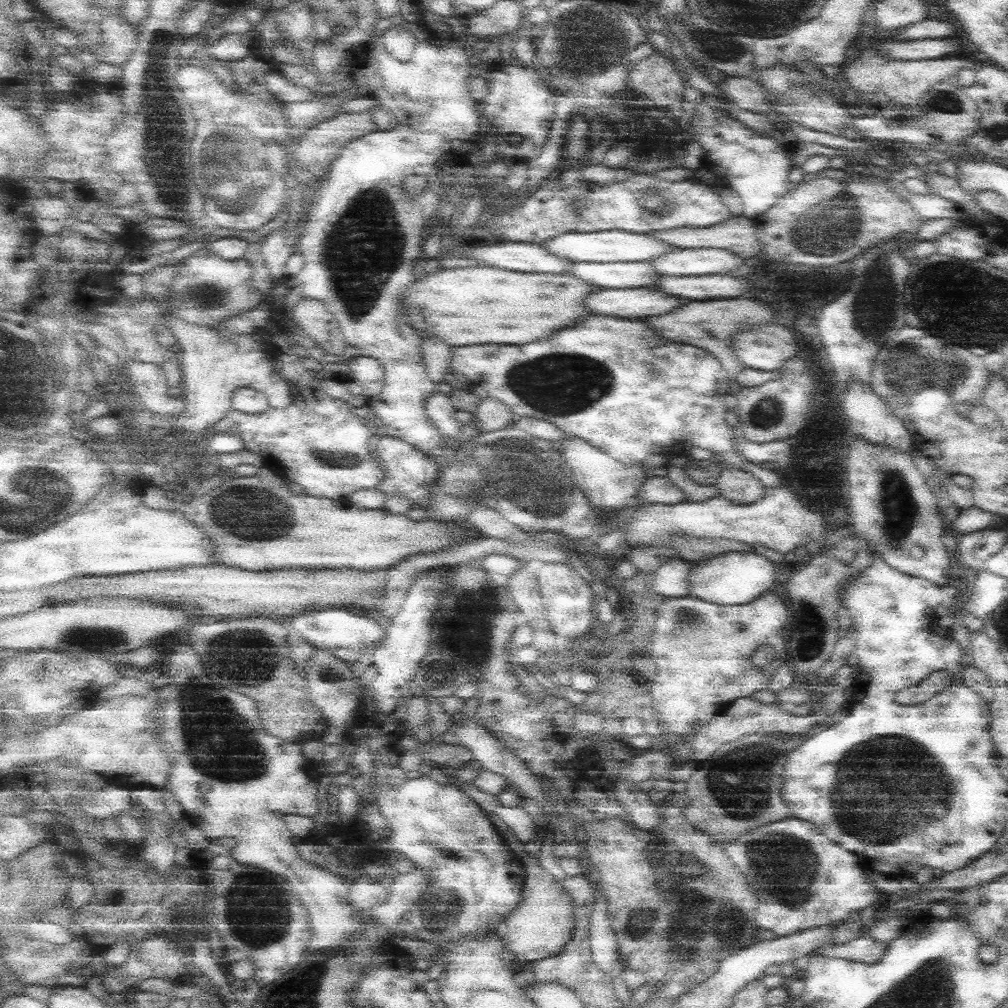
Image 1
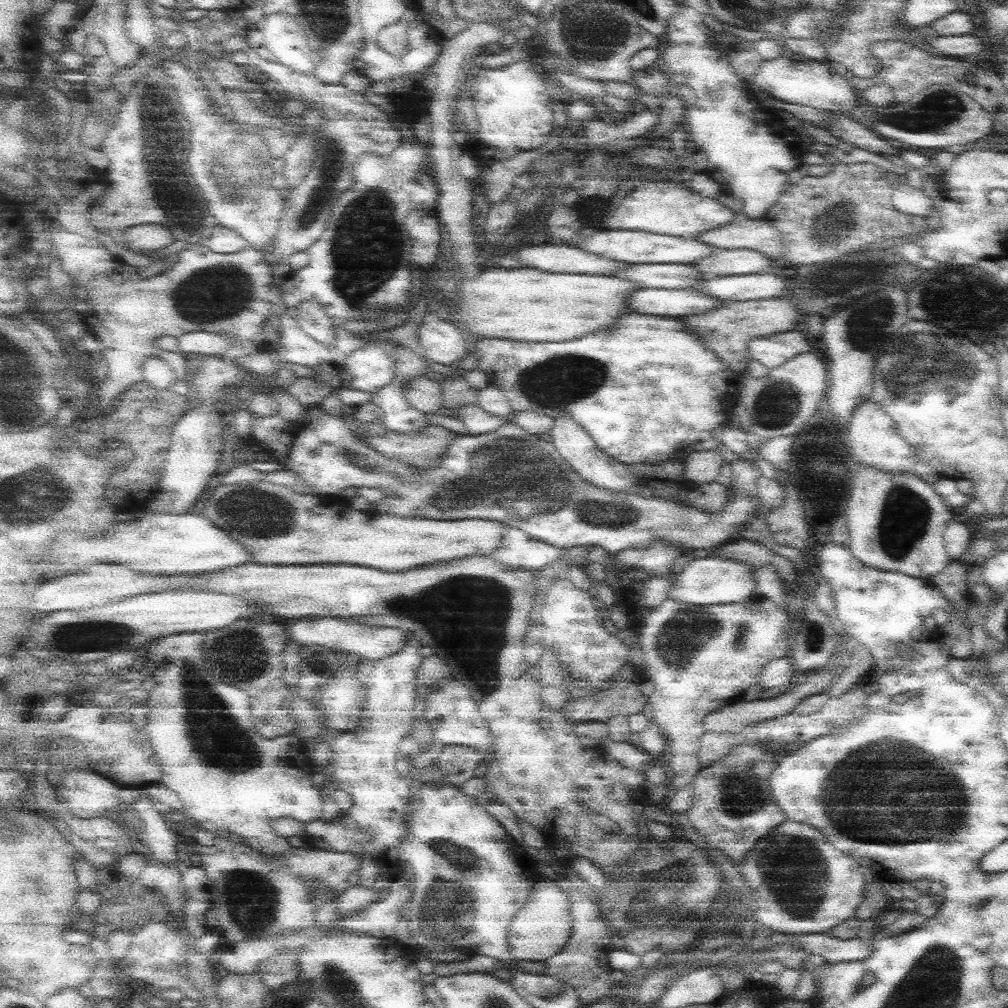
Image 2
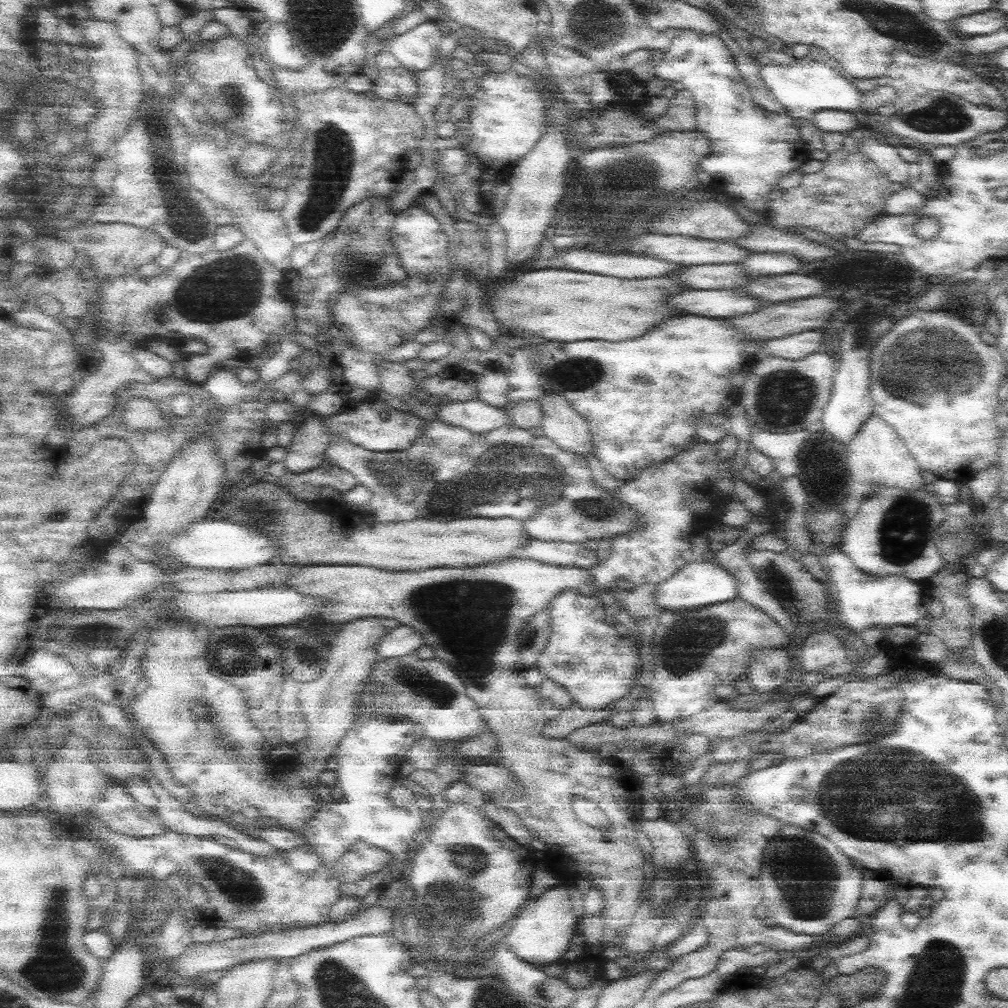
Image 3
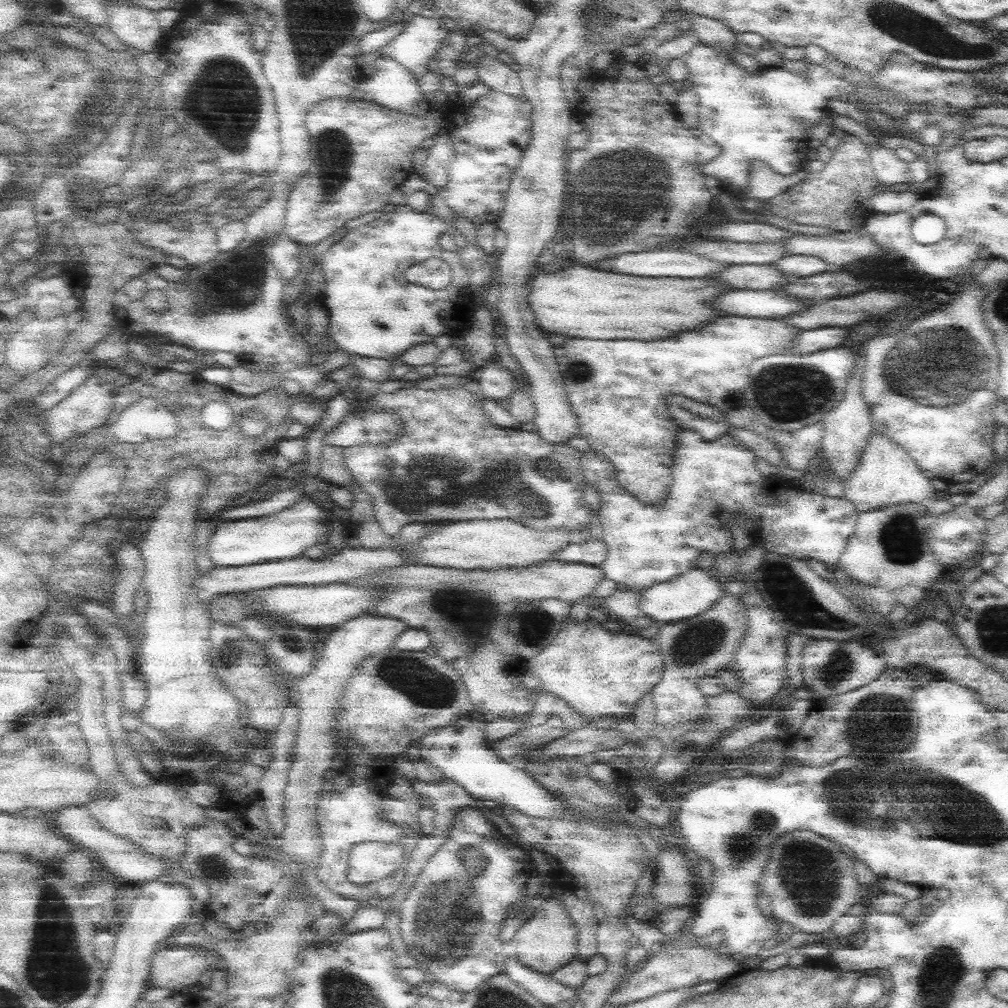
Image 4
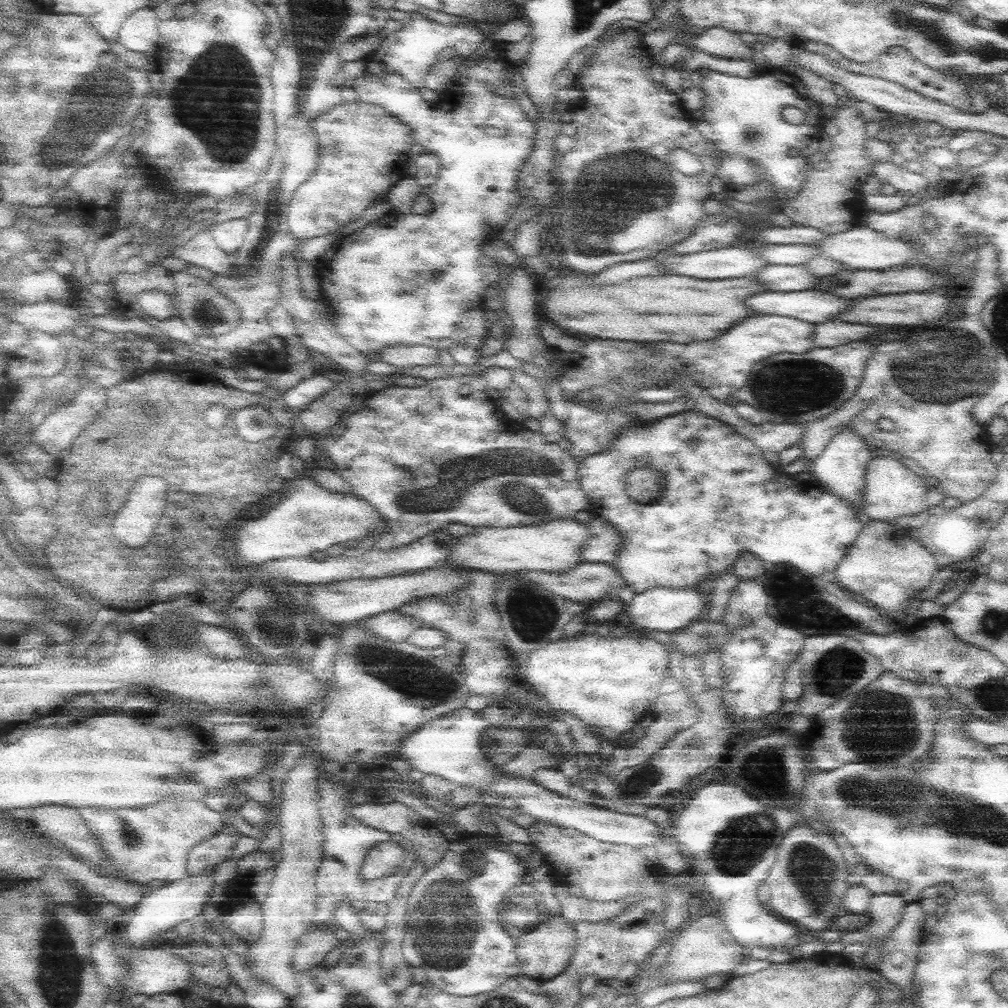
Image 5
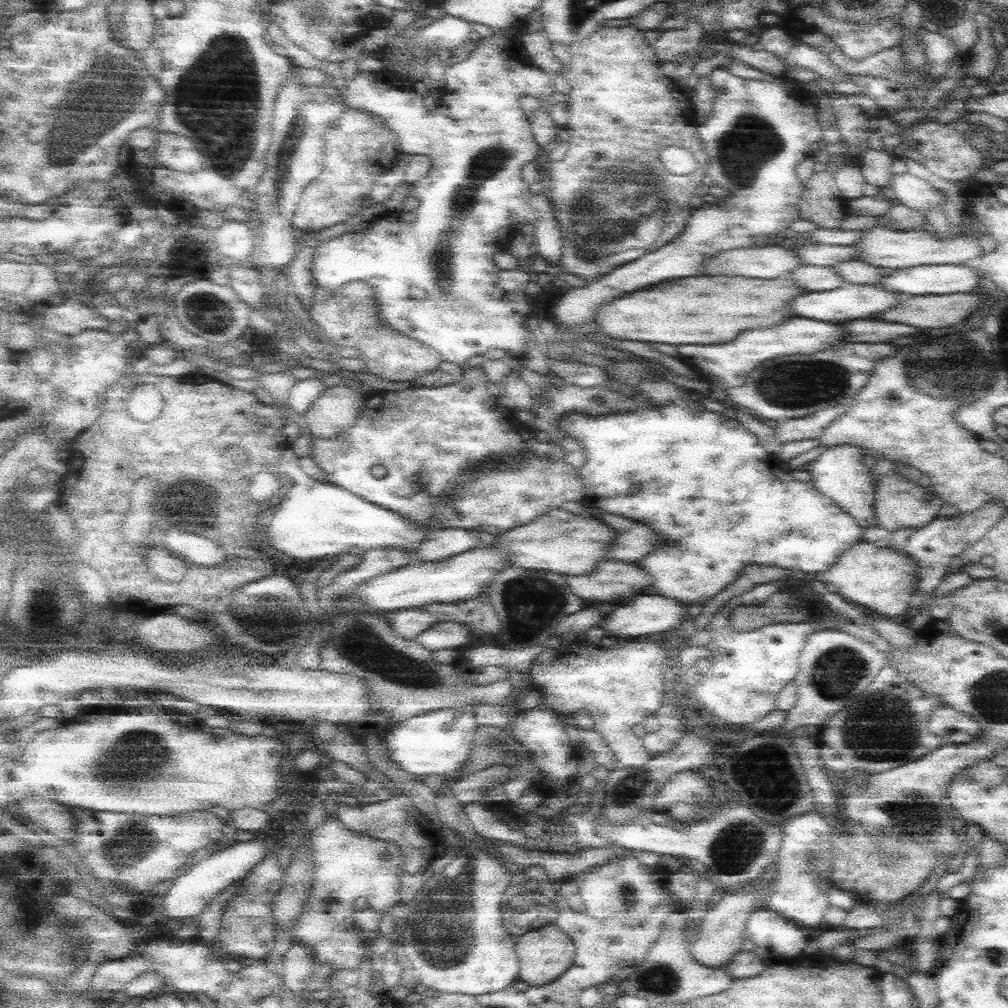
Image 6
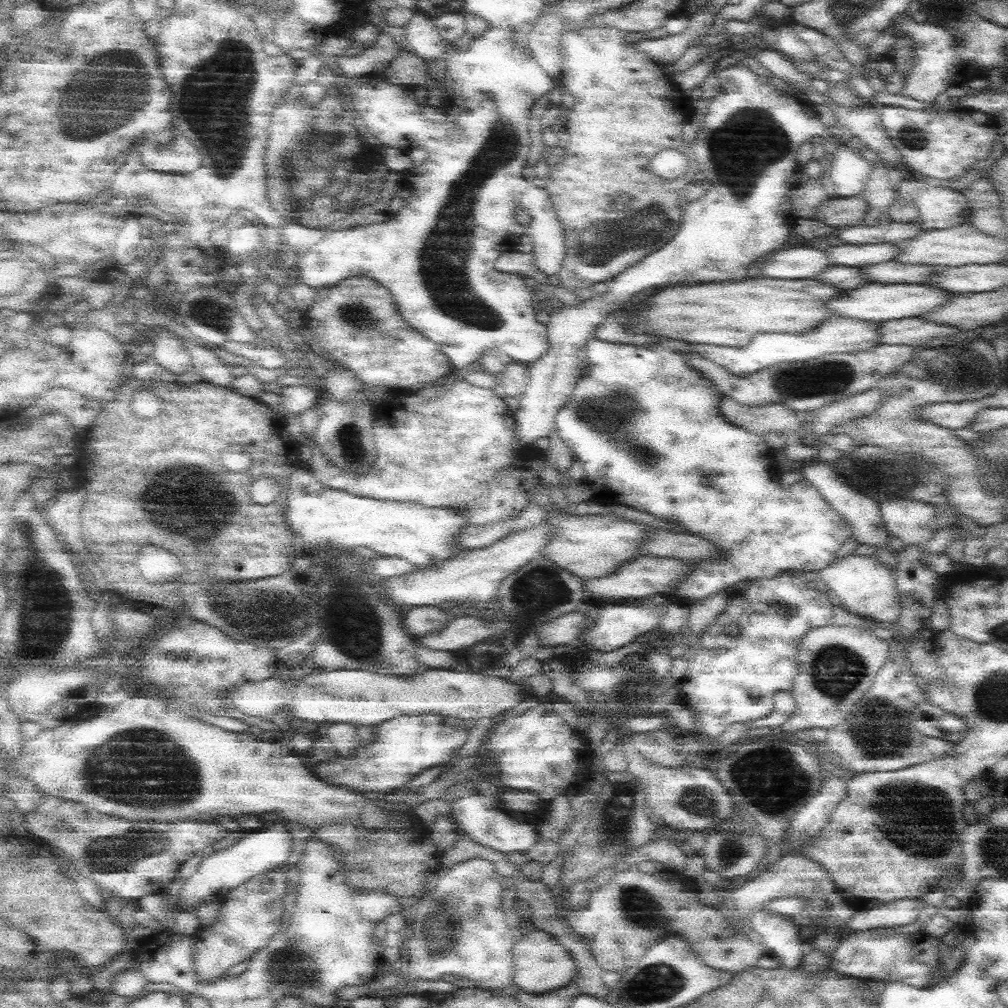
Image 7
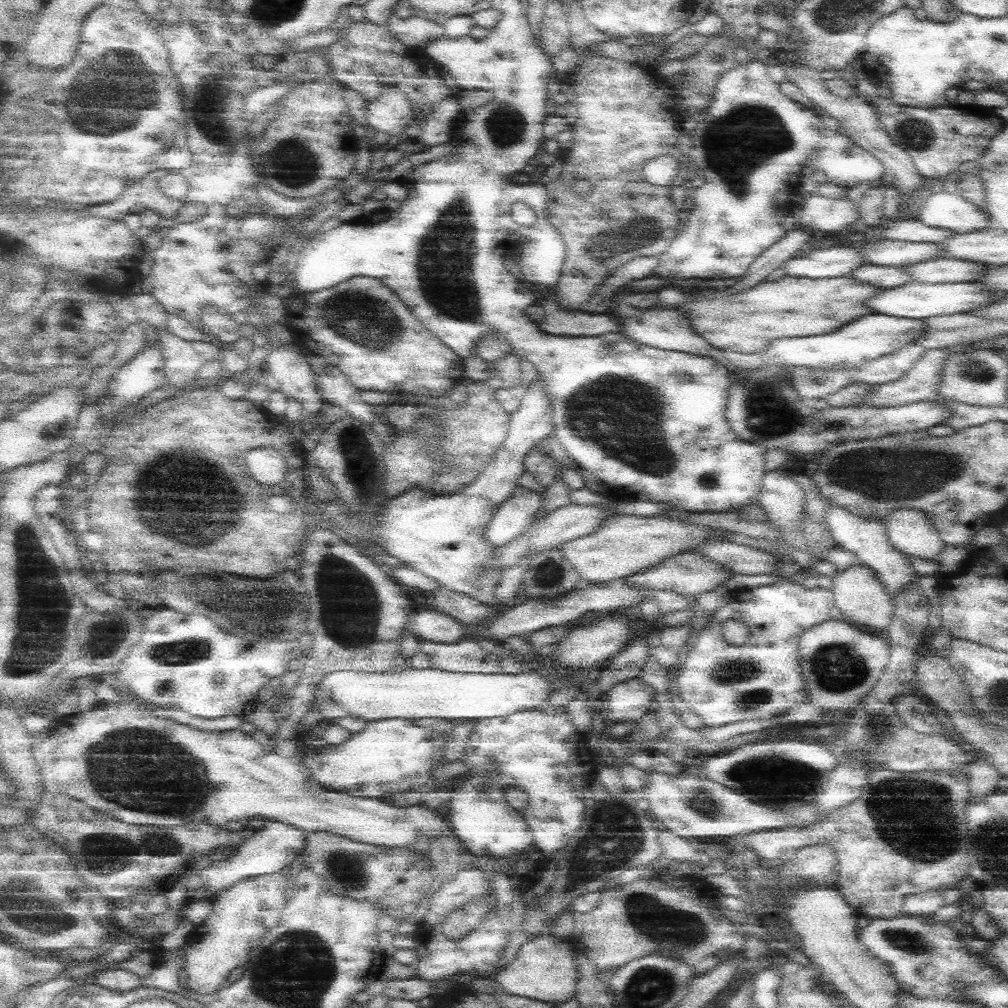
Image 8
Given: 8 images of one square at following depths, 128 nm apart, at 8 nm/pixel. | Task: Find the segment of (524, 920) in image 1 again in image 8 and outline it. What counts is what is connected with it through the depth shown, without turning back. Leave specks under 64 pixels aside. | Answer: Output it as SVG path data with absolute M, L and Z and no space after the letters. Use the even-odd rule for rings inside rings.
M543 932L520 947L516 958L500 972L495 981L510 995L526 996L544 1003L566 1003L575 997L579 981L574 945L569 940Z

